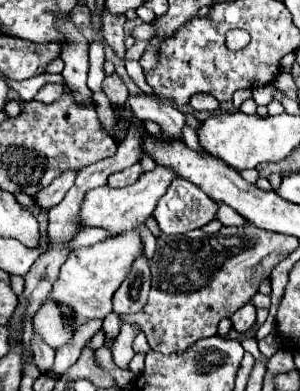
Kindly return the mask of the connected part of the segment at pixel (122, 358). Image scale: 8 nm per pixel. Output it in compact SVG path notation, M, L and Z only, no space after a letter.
M122 324L122 330L120 334L114 338L114 344L112 344L112 358L114 358L114 364L122 370L128 370L128 362L132 360L134 356L134 350L132 350L132 340L134 336L140 332L140 328L136 324Z

